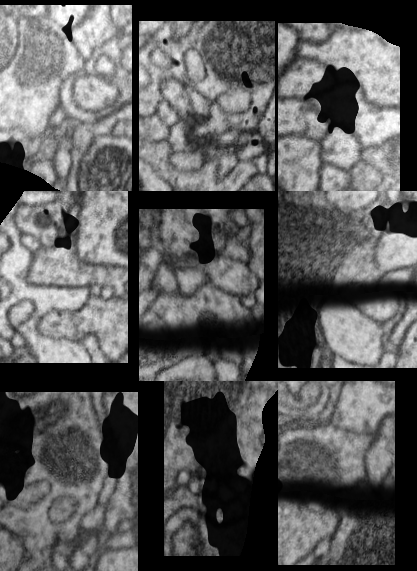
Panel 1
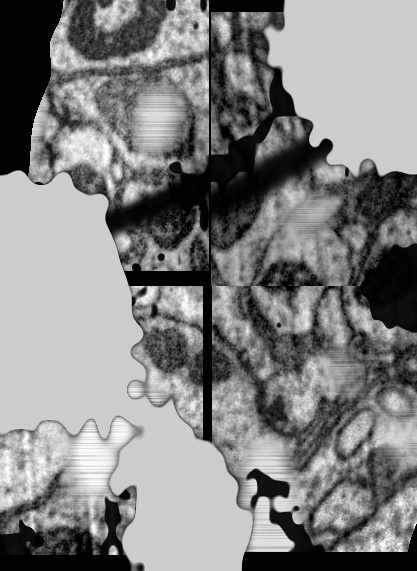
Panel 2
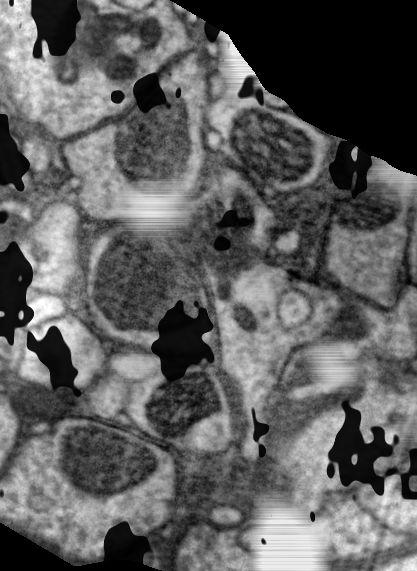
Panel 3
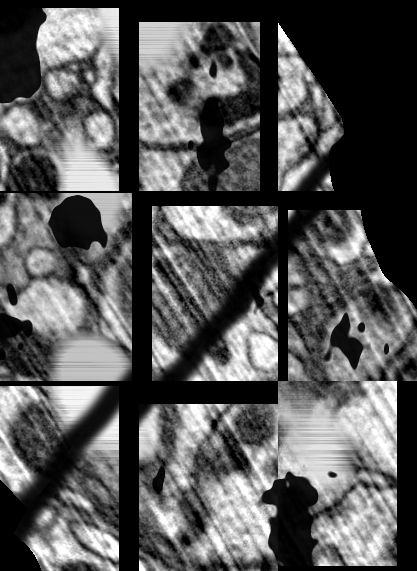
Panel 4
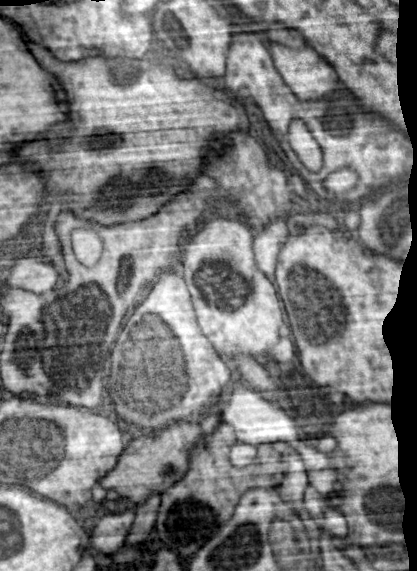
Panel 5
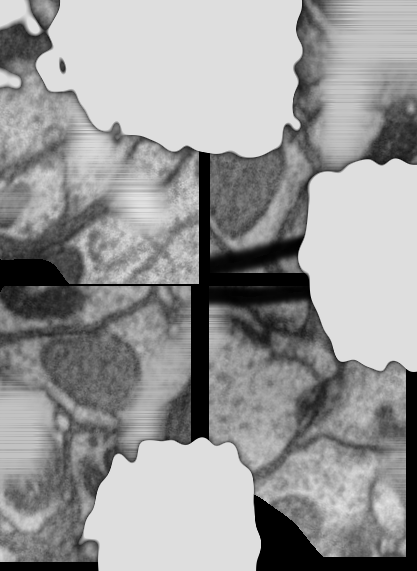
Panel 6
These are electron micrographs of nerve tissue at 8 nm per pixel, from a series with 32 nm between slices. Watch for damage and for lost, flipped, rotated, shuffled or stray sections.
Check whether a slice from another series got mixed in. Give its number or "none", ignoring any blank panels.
1

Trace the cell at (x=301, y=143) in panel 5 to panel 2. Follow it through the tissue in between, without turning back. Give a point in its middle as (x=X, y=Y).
(x=350, y=437)

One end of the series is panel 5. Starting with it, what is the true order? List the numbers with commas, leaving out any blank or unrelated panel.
5, 2, 4, 6, 3

